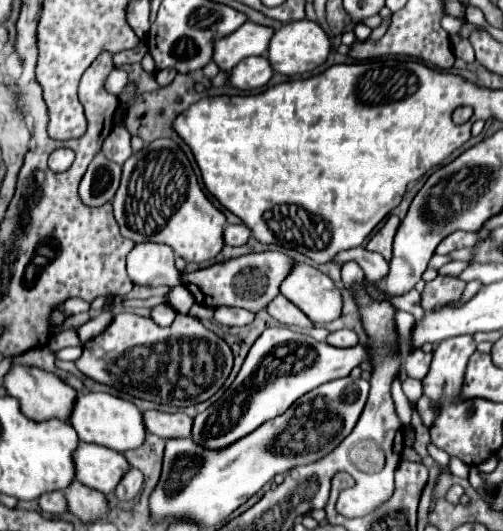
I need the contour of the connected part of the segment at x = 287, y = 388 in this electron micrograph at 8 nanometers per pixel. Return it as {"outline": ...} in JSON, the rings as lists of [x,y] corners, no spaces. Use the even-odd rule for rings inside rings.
{"outline":[[[267,328],[251,346],[241,372],[223,398],[193,418],[191,438],[205,450],[223,450],[223,446],[231,446],[231,442],[251,434],[263,422],[281,416],[309,390],[349,376],[355,366],[369,358],[369,344],[363,342],[351,348],[335,348],[289,328]]]}

